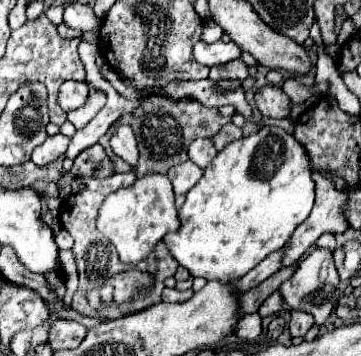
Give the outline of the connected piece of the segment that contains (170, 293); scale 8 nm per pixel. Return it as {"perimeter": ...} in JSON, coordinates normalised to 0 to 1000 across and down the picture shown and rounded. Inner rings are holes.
{"perimeter":[[[457,809],[452,815],[452,848],[507,848],[507,843],[524,843],[535,831],[535,809],[501,820],[490,809]]]}

